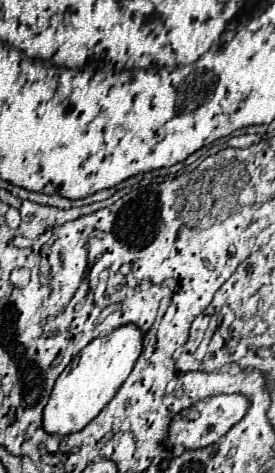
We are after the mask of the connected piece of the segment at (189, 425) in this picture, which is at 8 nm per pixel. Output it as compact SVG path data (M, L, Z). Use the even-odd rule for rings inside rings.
M213 395L209 399L203 399L195 405L191 405L189 409L177 413L171 421L171 429L169 435L165 439L165 447L175 447L175 445L183 445L187 449L199 449L199 447L209 447L213 443L217 443L233 425L237 425L245 413L249 411L249 399L245 395Z

